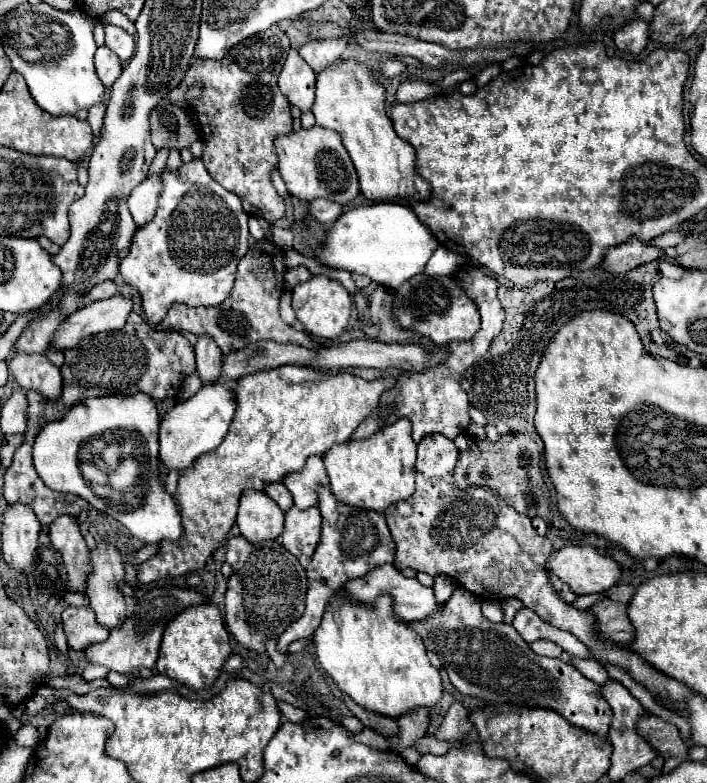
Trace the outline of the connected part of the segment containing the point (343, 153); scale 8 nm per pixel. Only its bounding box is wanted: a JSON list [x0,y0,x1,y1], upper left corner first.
[275,126,359,206]

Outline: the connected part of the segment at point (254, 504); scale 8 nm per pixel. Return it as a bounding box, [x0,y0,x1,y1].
[237,490,283,544]

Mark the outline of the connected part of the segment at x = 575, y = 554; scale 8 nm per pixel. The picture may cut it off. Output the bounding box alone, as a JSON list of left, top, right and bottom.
[547,546,621,594]

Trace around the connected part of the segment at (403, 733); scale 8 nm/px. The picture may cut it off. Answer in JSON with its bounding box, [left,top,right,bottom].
[389,710,429,748]

